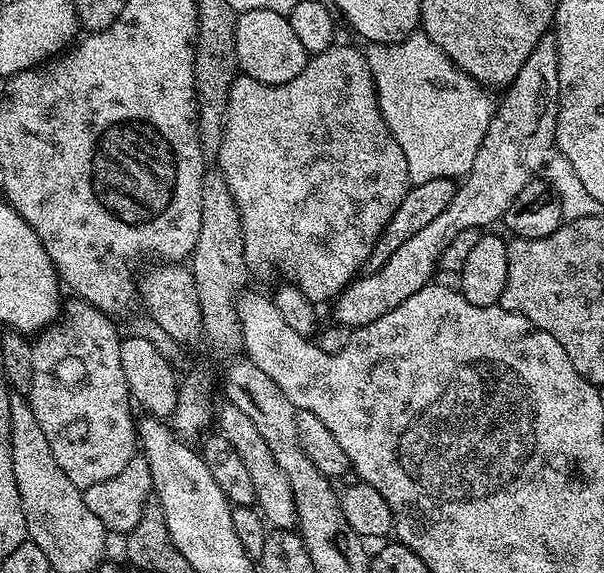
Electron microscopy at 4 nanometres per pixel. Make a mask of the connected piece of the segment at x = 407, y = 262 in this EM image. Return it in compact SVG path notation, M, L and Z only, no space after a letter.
M549 31L542 39L538 39L538 47L530 51L526 63L522 63L522 71L514 75L514 79L503 90L503 93L504 98L499 98L496 110L492 113L490 127L486 127L486 135L482 135L482 147L478 147L478 155L470 171L464 174L459 182L454 199L450 199L450 207L446 207L442 215L426 223L422 231L410 235L410 239L406 239L406 243L402 243L402 247L398 247L398 251L394 251L394 255L390 255L390 259L386 259L386 263L382 263L380 269L365 272L341 291L340 296L334 301L334 306L336 305L335 324L347 325L351 330L360 329L363 325L374 323L374 319L382 319L382 315L394 311L398 303L406 303L410 295L422 291L422 287L433 280L432 272L437 272L440 256L446 251L446 247L450 247L450 243L454 243L458 231L467 229L484 231L495 226L492 224L495 221L497 224L503 218L510 203L514 203L518 191L522 191L522 187L526 187L531 181L537 180L539 173L536 172L539 169L541 172L545 168L556 144L560 88L558 87L558 43L555 32Z

